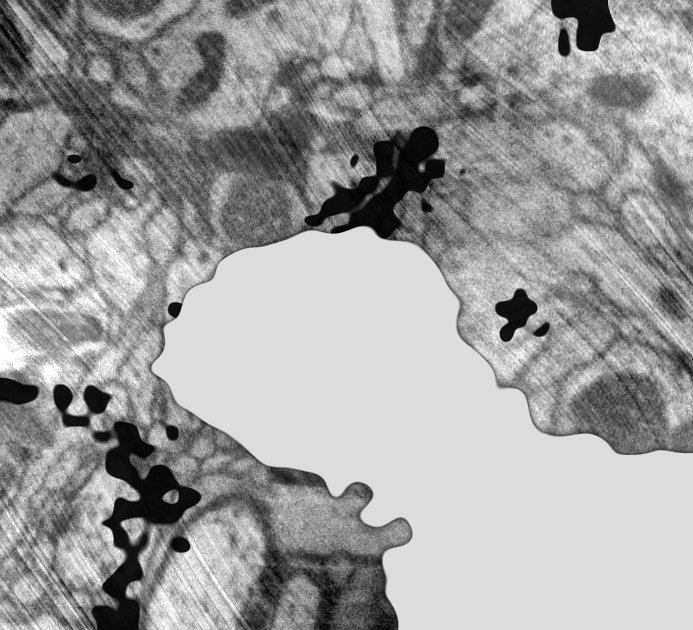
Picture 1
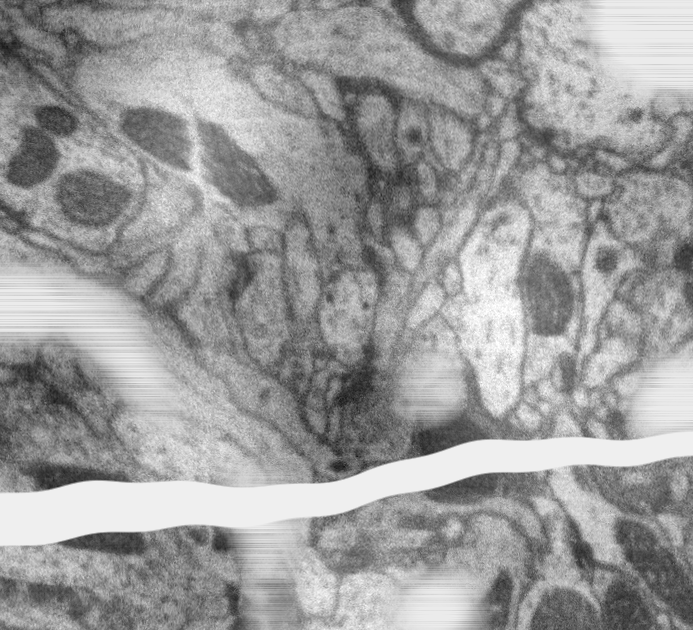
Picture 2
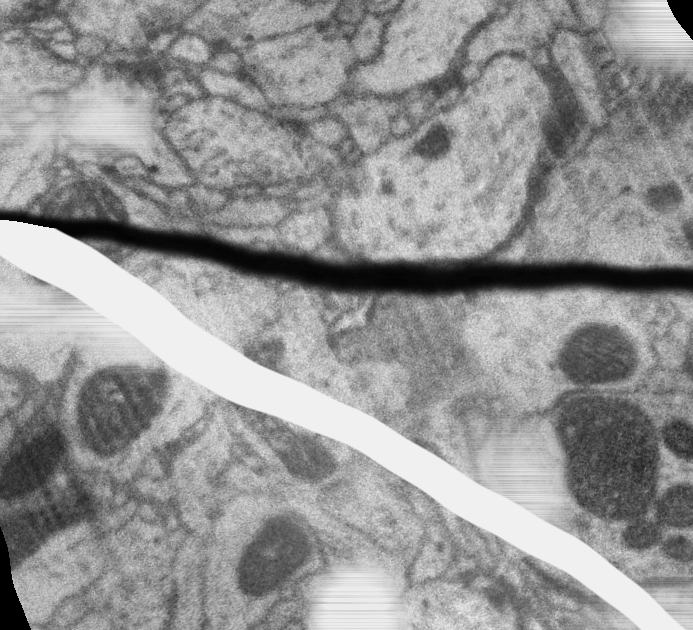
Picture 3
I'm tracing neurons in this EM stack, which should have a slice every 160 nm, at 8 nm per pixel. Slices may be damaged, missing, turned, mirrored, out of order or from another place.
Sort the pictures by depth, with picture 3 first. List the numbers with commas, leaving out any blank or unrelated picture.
3, 1, 2

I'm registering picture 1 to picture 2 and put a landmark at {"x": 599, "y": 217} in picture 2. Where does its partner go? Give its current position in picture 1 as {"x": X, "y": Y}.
{"x": 104, "y": 364}

